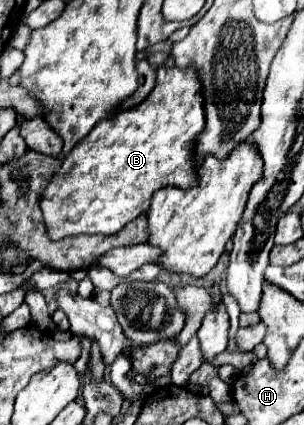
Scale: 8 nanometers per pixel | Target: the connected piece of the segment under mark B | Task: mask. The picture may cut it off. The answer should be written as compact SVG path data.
M160 66L156 70L156 86L142 104L98 122L92 134L70 154L62 156L60 170L54 172L52 182L40 196L48 238L116 234L148 210L156 190L164 186L194 186L194 142L202 128L204 104L196 70Z

